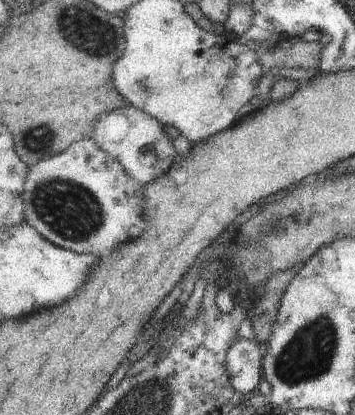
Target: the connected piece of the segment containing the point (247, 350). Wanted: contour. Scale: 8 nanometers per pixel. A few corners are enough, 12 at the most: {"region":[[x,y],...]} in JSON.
{"region":[[239,338],[225,361],[233,387],[254,395],[264,379],[264,345]]}

